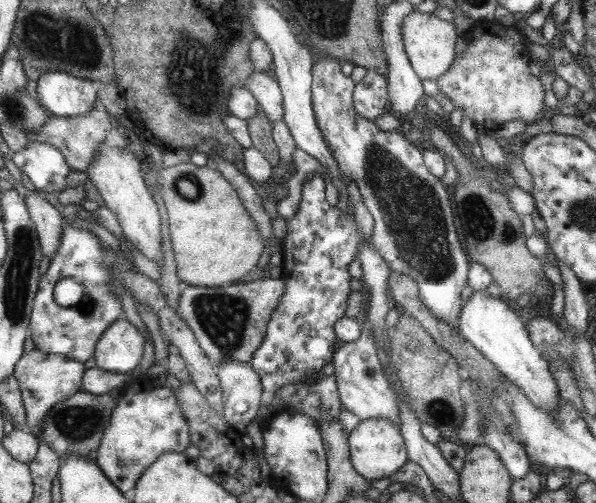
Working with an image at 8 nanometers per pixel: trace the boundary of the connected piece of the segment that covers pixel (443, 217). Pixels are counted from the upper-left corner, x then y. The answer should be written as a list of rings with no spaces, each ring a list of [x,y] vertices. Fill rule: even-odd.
[[[317,54],[317,61],[313,66],[312,76],[312,102],[318,122],[318,128],[332,150],[332,156],[338,162],[343,176],[349,182],[357,183],[361,190],[365,205],[373,214],[376,225],[373,227],[371,246],[379,256],[388,264],[391,273],[400,273],[416,280],[419,287],[419,296],[424,306],[431,310],[434,318],[440,319],[454,327],[454,331],[460,334],[461,312],[464,302],[460,298],[462,286],[468,276],[468,258],[458,242],[458,232],[454,224],[454,212],[450,204],[450,194],[446,192],[444,184],[438,180],[437,175],[424,166],[422,150],[416,148],[416,144],[410,144],[400,136],[400,131],[385,132],[380,130],[374,121],[362,117],[354,105],[352,105],[352,92],[354,92],[354,80],[344,76],[340,70],[339,60],[332,55]]]

